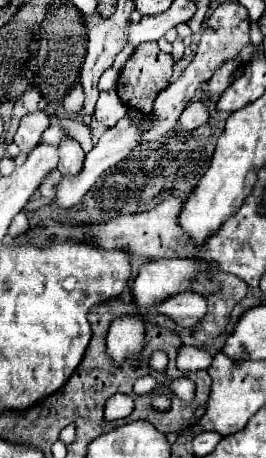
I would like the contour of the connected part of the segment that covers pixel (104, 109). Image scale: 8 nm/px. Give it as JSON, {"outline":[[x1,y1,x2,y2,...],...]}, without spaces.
{"outline":[[101,91,99,99,97,99,97,107,95,107,95,119,105,125,105,127,113,127,119,119,123,119,127,113,127,105,121,103,121,99,117,97,117,91]]}

